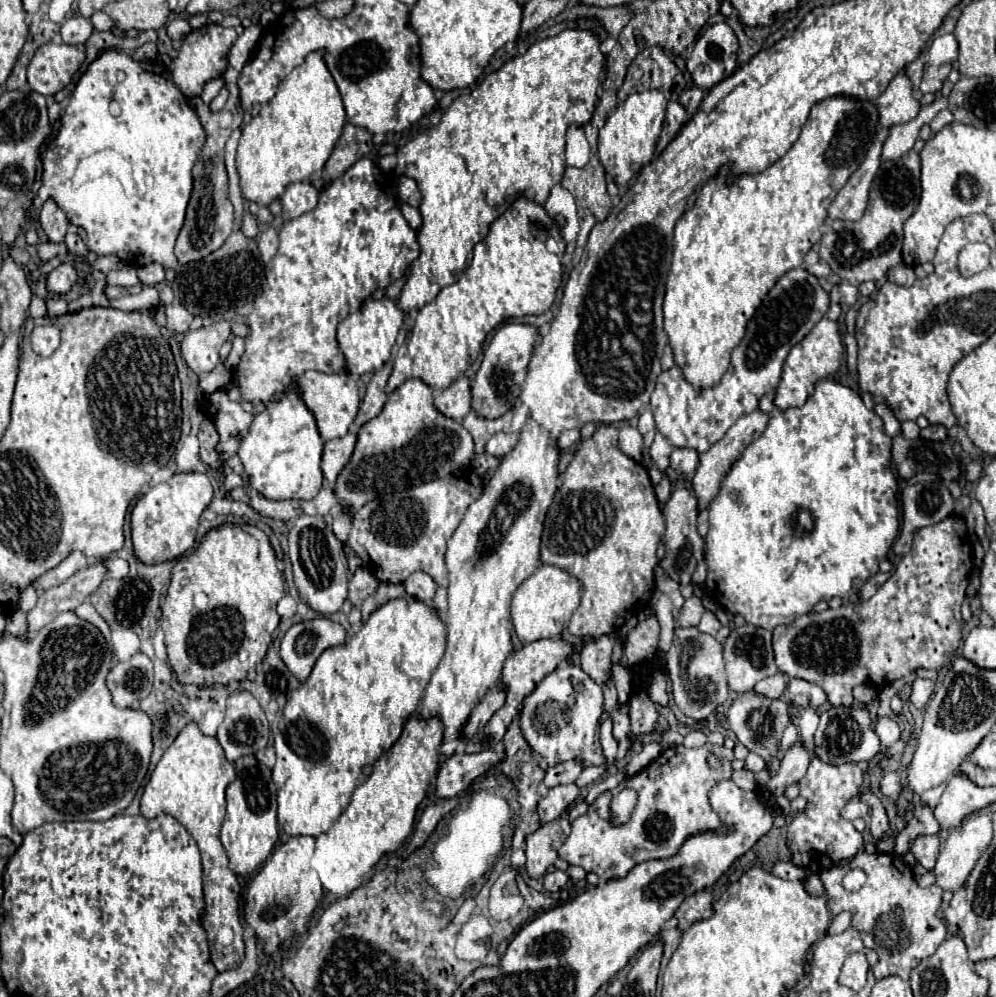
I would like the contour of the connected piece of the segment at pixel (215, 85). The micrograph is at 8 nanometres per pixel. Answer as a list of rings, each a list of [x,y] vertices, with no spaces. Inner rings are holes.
[[[219,77],[219,79],[213,79],[213,81],[209,81],[207,85],[205,85],[205,89],[203,89],[203,93],[201,93],[201,99],[203,99],[203,103],[211,103],[217,95],[219,95],[219,91],[221,91],[221,87],[223,87],[223,79]]]

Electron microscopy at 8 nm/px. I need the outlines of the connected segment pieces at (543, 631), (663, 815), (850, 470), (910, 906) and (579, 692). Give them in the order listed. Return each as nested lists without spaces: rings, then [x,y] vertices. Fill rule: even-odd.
[[[541,565],[529,579],[525,579],[511,601],[511,621],[521,643],[533,643],[561,635],[567,621],[579,607],[581,585],[565,569],[553,565]]]
[[[711,743],[695,749],[687,749],[683,745],[665,749],[649,767],[621,781],[615,791],[603,793],[595,803],[589,805],[585,815],[571,823],[573,831],[561,845],[559,857],[571,865],[583,867],[587,873],[597,873],[601,879],[609,881],[625,877],[641,861],[667,859],[677,855],[681,845],[699,831],[723,831],[725,825],[717,819],[717,813],[711,811],[707,793],[719,779],[729,779],[733,769],[727,755],[723,755],[725,763],[721,769],[711,769],[707,765],[707,753],[711,751],[719,755],[725,753]],[[621,789],[633,789],[639,797],[631,819],[625,825],[613,825],[611,799]]]
[[[821,379],[815,383],[815,393],[807,399],[803,407],[791,407],[777,417],[771,417],[765,433],[753,441],[725,475],[717,497],[711,501],[708,508],[709,533],[705,537],[707,543],[707,577],[705,587],[709,589],[711,597],[717,597],[719,605],[729,611],[731,615],[741,615],[749,625],[757,625],[761,629],[773,631],[777,625],[787,625],[799,615],[811,613],[819,601],[831,601],[833,597],[841,597],[845,601],[855,599],[859,589],[865,585],[869,577],[879,571],[879,561],[887,557],[897,533],[899,533],[899,503],[897,503],[897,473],[891,469],[891,437],[885,435],[883,419],[867,409],[853,389],[835,383],[831,379]],[[781,539],[789,539],[787,547],[781,547]]]
[[[861,851],[847,863],[821,871],[819,877],[827,889],[829,901],[835,901],[835,905],[843,905],[843,909],[847,909],[853,915],[851,927],[861,933],[865,947],[877,953],[879,961],[873,971],[875,979],[897,975],[907,981],[911,969],[917,967],[925,957],[931,957],[935,949],[945,941],[947,929],[945,923],[937,917],[943,889],[937,885],[921,889],[913,877],[911,867],[905,865],[899,855],[867,855],[865,851]],[[853,867],[861,867],[867,873],[867,883],[859,891],[849,893],[843,889],[841,879]]]
[[[559,665],[549,673],[521,709],[521,731],[531,749],[549,759],[551,765],[581,759],[583,765],[601,765],[603,751],[599,743],[599,717],[603,713],[603,689],[581,667]]]

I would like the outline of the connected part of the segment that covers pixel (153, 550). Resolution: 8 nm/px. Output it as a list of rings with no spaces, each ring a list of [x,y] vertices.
[[[175,473],[169,483],[159,483],[143,495],[131,513],[133,545],[135,555],[143,563],[163,563],[173,561],[181,553],[193,547],[199,517],[203,509],[213,499],[213,487],[207,475],[203,473]]]

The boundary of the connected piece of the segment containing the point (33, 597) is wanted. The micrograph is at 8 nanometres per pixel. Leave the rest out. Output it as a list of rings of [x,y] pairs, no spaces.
[[[27,587],[27,589],[21,591],[19,609],[29,611],[29,609],[33,609],[33,605],[37,605],[37,591],[35,591],[35,587]]]

